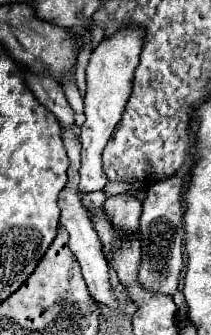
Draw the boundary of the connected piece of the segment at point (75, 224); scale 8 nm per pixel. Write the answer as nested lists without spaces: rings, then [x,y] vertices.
[[[75,126],[73,130],[63,132],[63,144],[65,144],[65,148],[67,148],[67,156],[69,156],[71,166],[69,166],[69,170],[67,170],[69,182],[67,182],[65,188],[59,192],[59,208],[61,208],[61,218],[59,218],[59,220],[61,220],[61,224],[65,226],[65,230],[69,232],[69,236],[71,236],[71,238],[69,238],[69,248],[71,248],[71,252],[75,254],[75,258],[79,260],[79,264],[81,264],[81,272],[83,272],[83,278],[85,278],[85,282],[87,282],[87,288],[89,288],[91,296],[93,296],[99,304],[103,304],[103,306],[107,306],[107,308],[119,308],[117,296],[115,296],[113,286],[111,286],[111,282],[109,282],[109,264],[107,264],[107,260],[105,260],[105,256],[103,256],[103,252],[101,252],[99,236],[97,236],[97,232],[93,230],[93,226],[91,226],[91,222],[89,222],[89,216],[87,216],[85,206],[81,204],[81,194],[77,194],[79,168],[81,168],[81,146],[79,146],[79,142],[77,142],[77,134],[79,134],[79,128],[77,128],[77,126]]]

